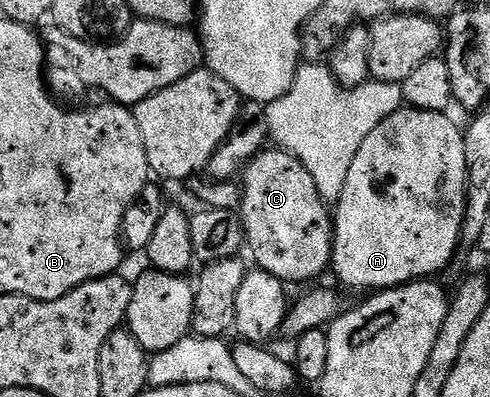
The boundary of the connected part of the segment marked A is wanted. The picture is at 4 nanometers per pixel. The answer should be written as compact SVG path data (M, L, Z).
M404 107L389 115L382 125L369 131L369 139L361 143L361 151L353 159L353 167L349 167L349 175L345 179L345 191L341 191L341 199L333 206L333 240L331 243L330 268L335 269L338 284L344 290L367 289L366 291L382 291L396 289L399 285L407 285L410 281L431 279L439 273L455 257L455 252L461 249L459 236L463 230L463 220L467 210L467 168L465 167L465 143L463 129L450 121L447 113L434 113Z

